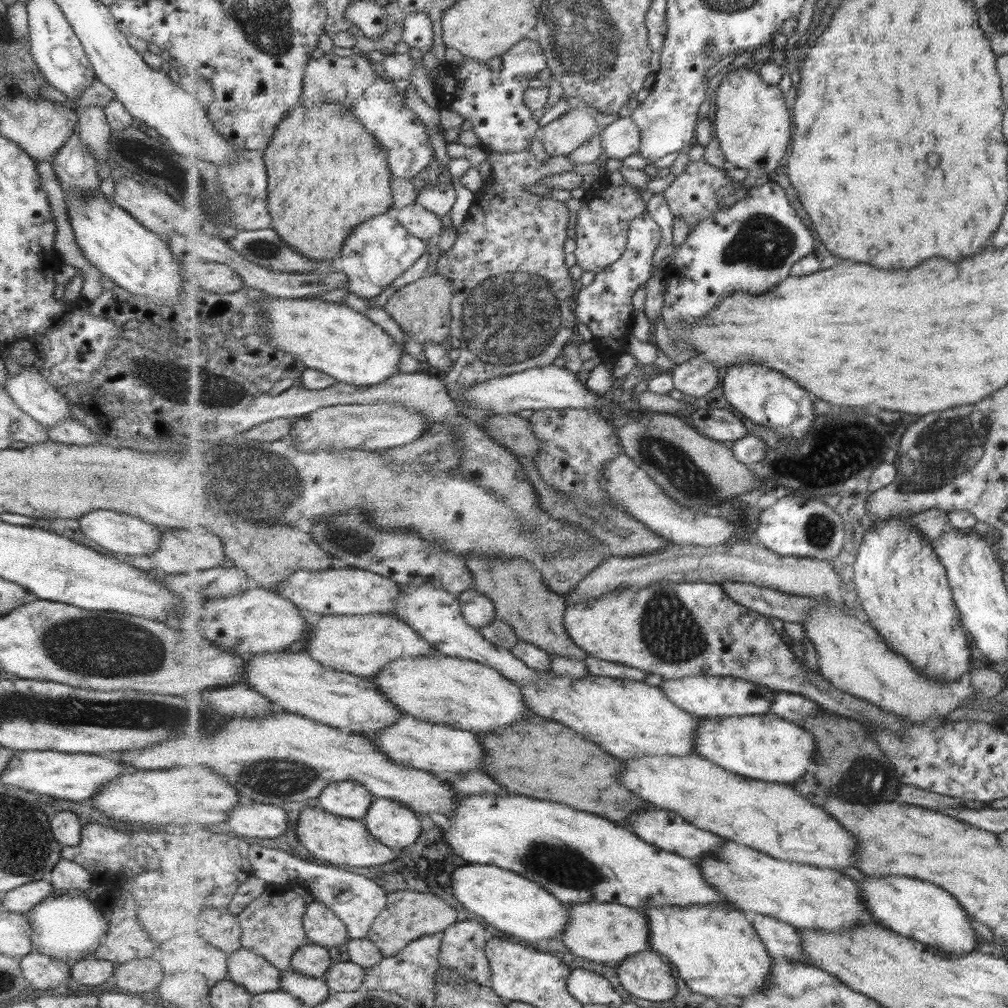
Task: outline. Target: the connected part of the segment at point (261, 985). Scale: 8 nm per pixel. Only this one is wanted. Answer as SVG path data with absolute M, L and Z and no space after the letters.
M243 946L228 955L228 976L253 995L282 991L282 971Z

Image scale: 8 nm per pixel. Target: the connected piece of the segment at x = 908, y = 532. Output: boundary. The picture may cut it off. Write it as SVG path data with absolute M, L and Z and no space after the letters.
M909 514L909 517L889 517L885 522L877 522L875 527L871 531L865 533L866 537L863 541L863 546L859 555L857 555L857 561L855 566L855 593L860 601L860 608L866 613L868 617L869 624L874 627L875 630L879 632L885 639L885 642L894 650L897 654L908 658L911 664L917 670L920 670L921 674L925 676L930 676L935 680L940 680L941 682L949 682L950 680L962 680L966 674L971 671L971 650L969 650L969 644L967 644L967 634L965 634L966 628L963 628L961 624L962 614L959 612L958 606L955 604L954 591L950 587L950 579L948 578L947 568L943 563L937 553L935 553L934 547L931 546L929 541L925 540L923 533L911 525L911 518L916 514Z

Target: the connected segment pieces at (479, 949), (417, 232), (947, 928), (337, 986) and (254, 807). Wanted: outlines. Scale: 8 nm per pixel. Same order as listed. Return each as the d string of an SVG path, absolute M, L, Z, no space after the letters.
M456 922L443 933L440 966L455 969L481 986L490 985L492 969L486 955L489 936L485 926L477 922Z
M419 203L393 210L396 219L411 233L424 241L434 241L444 230L441 216Z
M868 875L859 880L858 884L862 888L862 898L870 913L877 920L881 920L890 931L927 943L943 952L964 955L979 950L979 937L971 926L972 916L942 886L903 875Z
M335 962L323 979L331 993L355 992L363 988L365 968L354 962Z
M257 801L243 802L230 812L229 818L222 825L223 830L251 838L277 838L289 828L289 816L283 808Z

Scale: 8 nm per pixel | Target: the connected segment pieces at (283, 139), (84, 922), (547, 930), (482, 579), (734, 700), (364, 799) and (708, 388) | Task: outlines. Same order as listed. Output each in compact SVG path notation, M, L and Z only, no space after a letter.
M322 104L288 110L265 150L268 170L268 210L279 236L312 260L342 256L343 245L359 225L393 210L392 172L387 149L371 136L346 104Z
M57 896L57 898L45 897L41 902L32 906L24 915L29 921L32 933L30 944L33 950L57 960L63 960L69 967L85 956L92 957L94 950L106 937L107 919L100 913L96 903L88 898L69 898Z
M479 864L457 868L453 874L452 894L469 912L485 918L487 924L493 924L507 934L541 944L559 946L562 934L570 923L570 903L559 900L531 879L499 866Z
M467 556L466 566L474 575L473 588L494 601L497 614L505 624L509 624L517 636L550 655L565 655L572 659L585 661L588 652L583 650L570 636L565 626L567 598L552 591L545 583L542 571L523 558L515 560L481 560Z
M695 675L678 679L664 679L659 685L666 695L683 710L699 718L724 719L770 713L777 690L747 680L713 675Z
M339 781L323 790L316 805L327 812L361 820L374 799L375 796L361 782Z
M693 358L676 365L671 372L674 388L684 393L687 399L701 398L713 392L719 384L719 368L705 358Z

